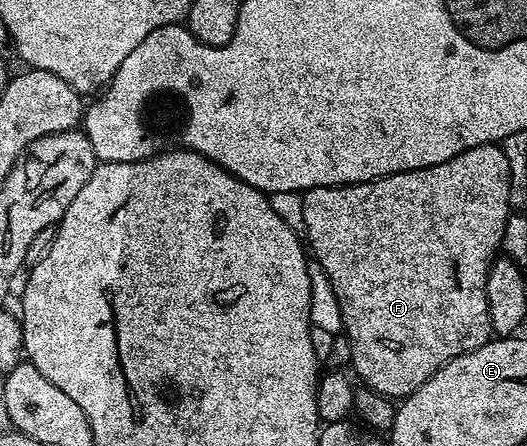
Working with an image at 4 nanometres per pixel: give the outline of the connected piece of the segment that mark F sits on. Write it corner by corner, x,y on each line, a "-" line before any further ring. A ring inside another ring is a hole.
500,145
476,146
467,148
467,152
459,152
451,160
443,160
443,164
435,164
422,170
408,170
392,174
386,178
376,178
370,182
356,182
354,186
320,186
302,193
304,241
311,251
311,258
320,266
330,281
331,288
338,298
342,310
343,332
349,337
351,344
351,370
362,378
368,389
374,390
384,398
404,400
414,394
422,384
443,364
455,360
455,356
463,356
484,342
490,341
493,329
489,323
489,305
487,304
487,276
494,258
501,250
501,241
505,225
511,213
509,205
509,165
507,156
503,156

